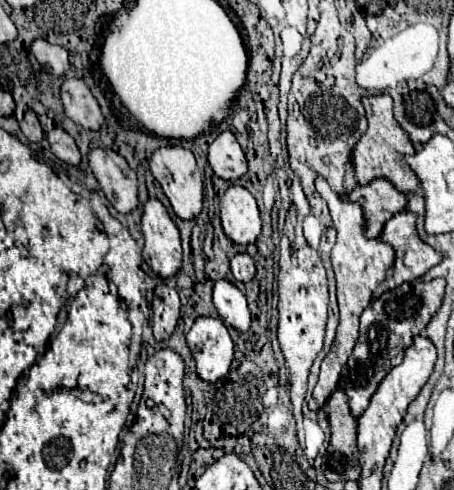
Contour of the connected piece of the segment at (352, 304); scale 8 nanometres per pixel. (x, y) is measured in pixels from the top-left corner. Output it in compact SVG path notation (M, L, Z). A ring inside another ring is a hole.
M317 178L317 190L325 198L325 202L329 204L333 226L337 230L337 242L335 242L333 252L331 252L331 262L333 262L333 270L335 270L335 278L337 278L337 302L339 302L341 320L337 326L335 342L333 342L329 354L325 356L325 360L321 362L319 382L313 390L311 400L307 402L309 410L323 408L325 402L329 400L329 396L335 392L341 368L347 364L347 358L349 358L349 354L357 342L357 336L359 336L359 316L369 306L373 288L377 288L389 276L389 266L393 266L393 248L381 240L367 240L363 236L365 220L363 220L361 206L345 200L343 196L333 194L329 184L323 178Z

